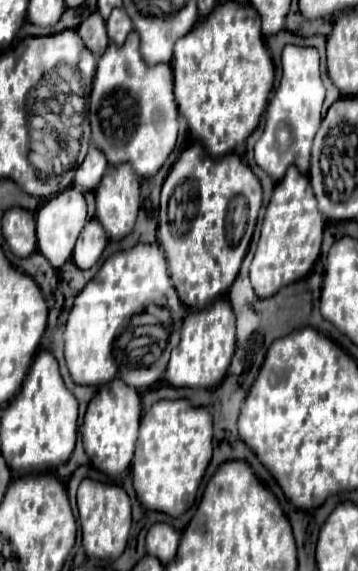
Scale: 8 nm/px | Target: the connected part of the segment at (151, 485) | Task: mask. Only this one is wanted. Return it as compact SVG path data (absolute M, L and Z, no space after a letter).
M187 399L159 401L141 419L137 449L133 457L133 487L151 511L163 511L171 517L183 515L197 497L199 483L213 453L213 423L203 407L193 407Z

